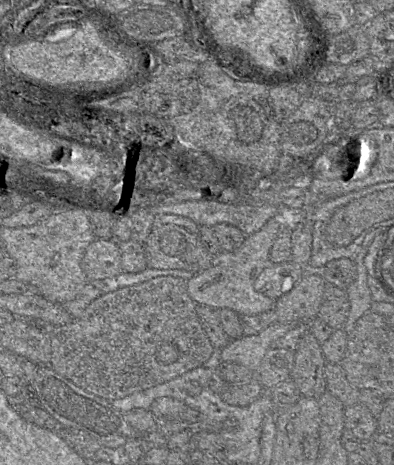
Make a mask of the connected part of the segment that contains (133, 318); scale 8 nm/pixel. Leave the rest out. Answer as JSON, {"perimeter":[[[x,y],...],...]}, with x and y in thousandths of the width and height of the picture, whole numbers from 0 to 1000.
{"perimeter":[[[439,594],[396,596],[355,611],[322,615],[282,630],[272,630],[234,647],[203,684],[185,686],[185,690],[170,699],[122,705],[132,751],[124,787],[140,800],[175,815],[198,832],[272,860],[310,858],[343,843],[426,822],[477,798],[513,787],[543,757],[543,744],[536,740],[497,673],[497,656],[500,654],[477,632],[475,604]]]}

